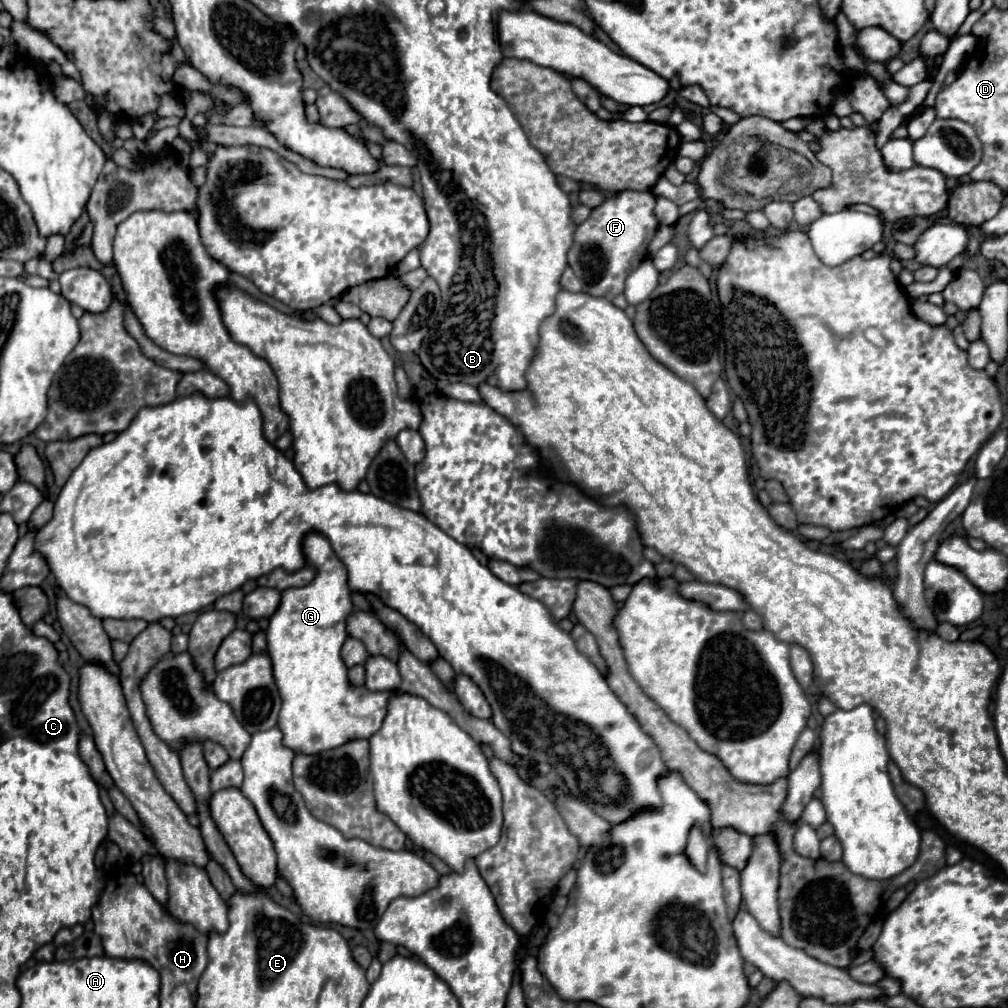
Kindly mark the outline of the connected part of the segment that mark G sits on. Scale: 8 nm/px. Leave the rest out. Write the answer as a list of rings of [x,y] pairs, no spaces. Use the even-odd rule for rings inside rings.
[[[310,531],[302,541],[302,551],[306,563],[316,569],[316,577],[304,587],[290,587],[282,591],[282,601],[276,613],[270,617],[266,629],[268,655],[274,667],[274,679],[282,697],[282,709],[278,717],[278,727],[284,735],[284,745],[300,755],[316,755],[320,751],[342,747],[352,739],[370,739],[384,721],[388,711],[388,699],[394,695],[392,691],[372,693],[366,687],[352,687],[348,681],[348,669],[340,657],[340,649],[348,637],[344,627],[348,615],[354,611],[352,591],[346,585],[346,569],[338,561],[336,553],[330,547],[330,541],[318,531]]]

